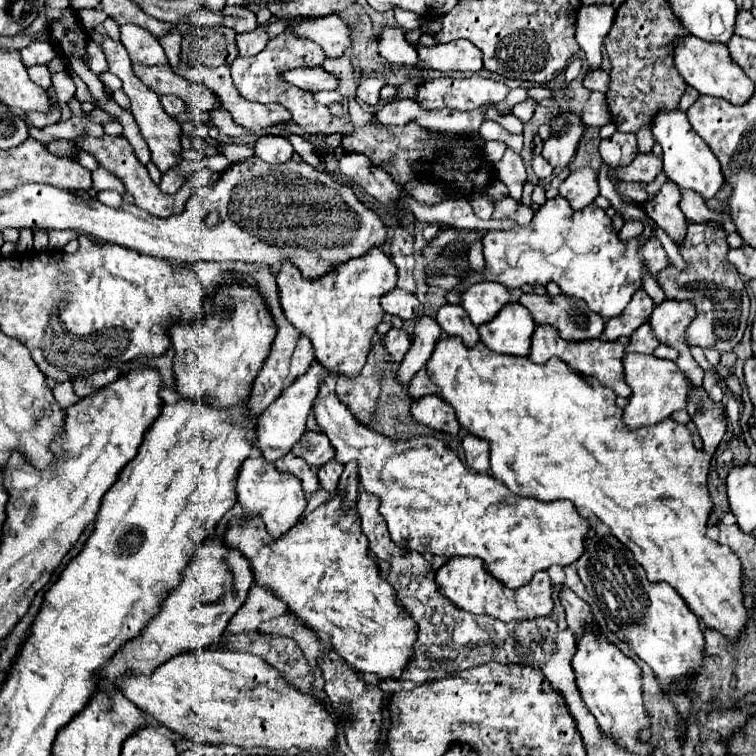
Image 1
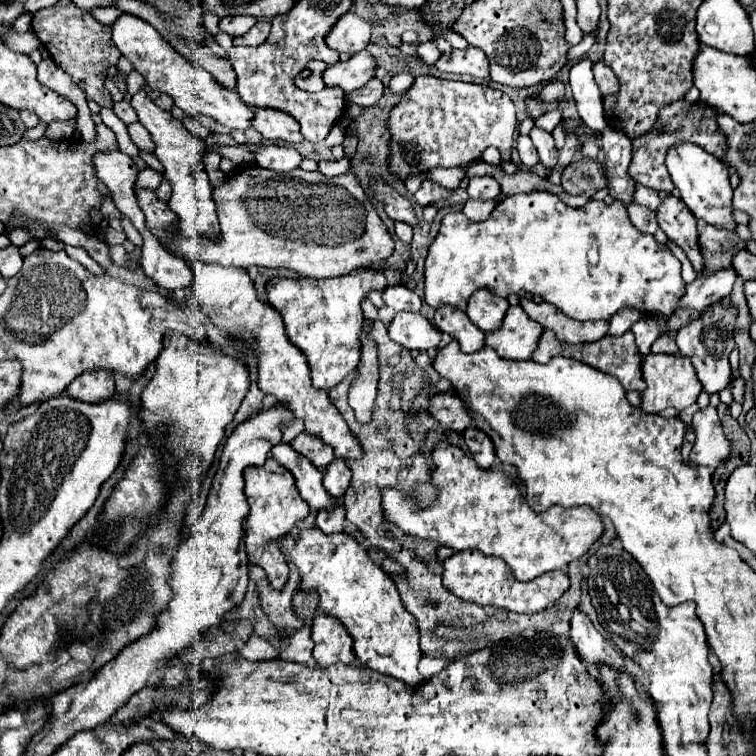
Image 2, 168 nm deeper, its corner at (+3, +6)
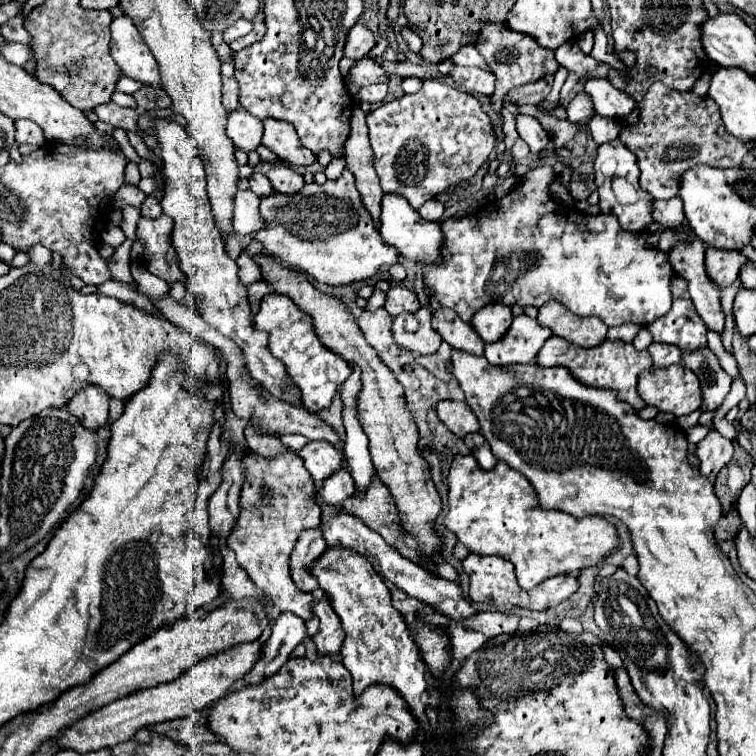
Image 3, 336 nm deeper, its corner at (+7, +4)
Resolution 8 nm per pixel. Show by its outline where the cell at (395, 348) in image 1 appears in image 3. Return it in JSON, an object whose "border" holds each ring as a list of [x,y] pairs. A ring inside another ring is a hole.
{"border":[[[427,307],[397,315],[393,321],[393,339],[415,355],[431,355],[443,341],[431,327],[431,311]]]}

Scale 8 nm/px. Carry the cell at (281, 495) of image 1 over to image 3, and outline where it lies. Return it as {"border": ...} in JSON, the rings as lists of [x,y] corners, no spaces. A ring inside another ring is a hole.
{"border":[[[291,451],[275,457],[249,453],[243,459],[243,469],[245,481],[239,501],[241,513],[227,537],[227,545],[235,551],[237,563],[247,571],[251,581],[269,595],[273,605],[309,621],[313,617],[313,595],[295,587],[289,573],[289,555],[301,531],[317,529],[321,525],[321,507],[313,501],[313,495],[317,495],[315,481],[303,467],[303,459]]]}

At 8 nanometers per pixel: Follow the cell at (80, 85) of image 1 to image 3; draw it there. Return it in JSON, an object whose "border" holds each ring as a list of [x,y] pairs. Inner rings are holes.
{"border":[[[123,185],[117,193],[115,193],[115,207],[123,209],[123,207],[141,207],[143,199],[147,195],[141,193],[137,187],[131,187],[131,185]]]}

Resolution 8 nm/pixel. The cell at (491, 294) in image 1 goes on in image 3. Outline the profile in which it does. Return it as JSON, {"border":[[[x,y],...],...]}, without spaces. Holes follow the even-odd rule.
{"border":[[[493,303],[493,305],[477,311],[471,325],[475,327],[475,331],[481,335],[481,339],[485,343],[495,343],[507,333],[511,323],[513,323],[511,309],[501,307],[501,303]]]}

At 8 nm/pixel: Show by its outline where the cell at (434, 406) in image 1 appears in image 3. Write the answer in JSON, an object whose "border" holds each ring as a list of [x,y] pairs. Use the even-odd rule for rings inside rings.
{"border":[[[451,399],[441,401],[437,405],[437,415],[457,437],[465,437],[467,433],[479,431],[479,421],[471,413],[467,403],[459,403],[459,401],[451,401]]]}

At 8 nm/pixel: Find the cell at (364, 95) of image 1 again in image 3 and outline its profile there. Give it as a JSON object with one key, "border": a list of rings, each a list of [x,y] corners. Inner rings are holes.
{"border":[[[385,83],[361,87],[361,91],[359,91],[359,103],[363,103],[363,101],[381,103],[385,97],[387,97],[387,85],[385,85]]]}

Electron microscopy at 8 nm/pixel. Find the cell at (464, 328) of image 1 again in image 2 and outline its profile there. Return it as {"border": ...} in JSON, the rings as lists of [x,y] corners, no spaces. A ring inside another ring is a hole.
{"border":[[[443,305],[435,311],[435,325],[439,331],[445,331],[457,339],[465,353],[473,353],[485,345],[485,333],[469,321],[465,311],[453,305]]]}

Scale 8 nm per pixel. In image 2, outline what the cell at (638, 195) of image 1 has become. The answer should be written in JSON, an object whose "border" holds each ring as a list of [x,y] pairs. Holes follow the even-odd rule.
{"border":[[[635,185],[633,199],[635,199],[635,203],[649,207],[651,211],[655,211],[655,209],[657,209],[657,205],[661,203],[659,195],[657,195],[653,189],[649,189],[649,187],[643,187],[643,185]]]}

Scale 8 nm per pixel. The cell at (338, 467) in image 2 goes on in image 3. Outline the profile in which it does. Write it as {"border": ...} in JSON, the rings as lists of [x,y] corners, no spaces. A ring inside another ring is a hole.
{"border":[[[341,469],[333,473],[329,479],[321,481],[321,487],[317,489],[317,495],[327,505],[341,505],[349,495],[353,495],[355,483],[347,469]]]}

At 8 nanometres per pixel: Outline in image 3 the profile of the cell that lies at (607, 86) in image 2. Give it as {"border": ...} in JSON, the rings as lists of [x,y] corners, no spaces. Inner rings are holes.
{"border":[[[589,79],[585,83],[585,93],[589,93],[595,113],[601,117],[625,117],[637,109],[637,103],[621,89],[615,89],[607,79]]]}

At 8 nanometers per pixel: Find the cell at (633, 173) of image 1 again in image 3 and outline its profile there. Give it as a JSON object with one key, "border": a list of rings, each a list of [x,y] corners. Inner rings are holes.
{"border":[[[655,81],[639,105],[639,123],[623,127],[619,139],[637,157],[641,169],[639,183],[655,199],[677,197],[681,177],[687,169],[699,163],[709,167],[737,167],[747,153],[745,143],[737,143],[725,131],[717,103],[707,95],[699,97],[693,91],[681,93]]]}

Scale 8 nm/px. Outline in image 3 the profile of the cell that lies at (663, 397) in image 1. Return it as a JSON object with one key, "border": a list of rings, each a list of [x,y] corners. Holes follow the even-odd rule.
{"border":[[[683,365],[641,373],[637,393],[647,405],[653,405],[665,413],[673,413],[675,417],[697,411],[703,401],[697,375]]]}

